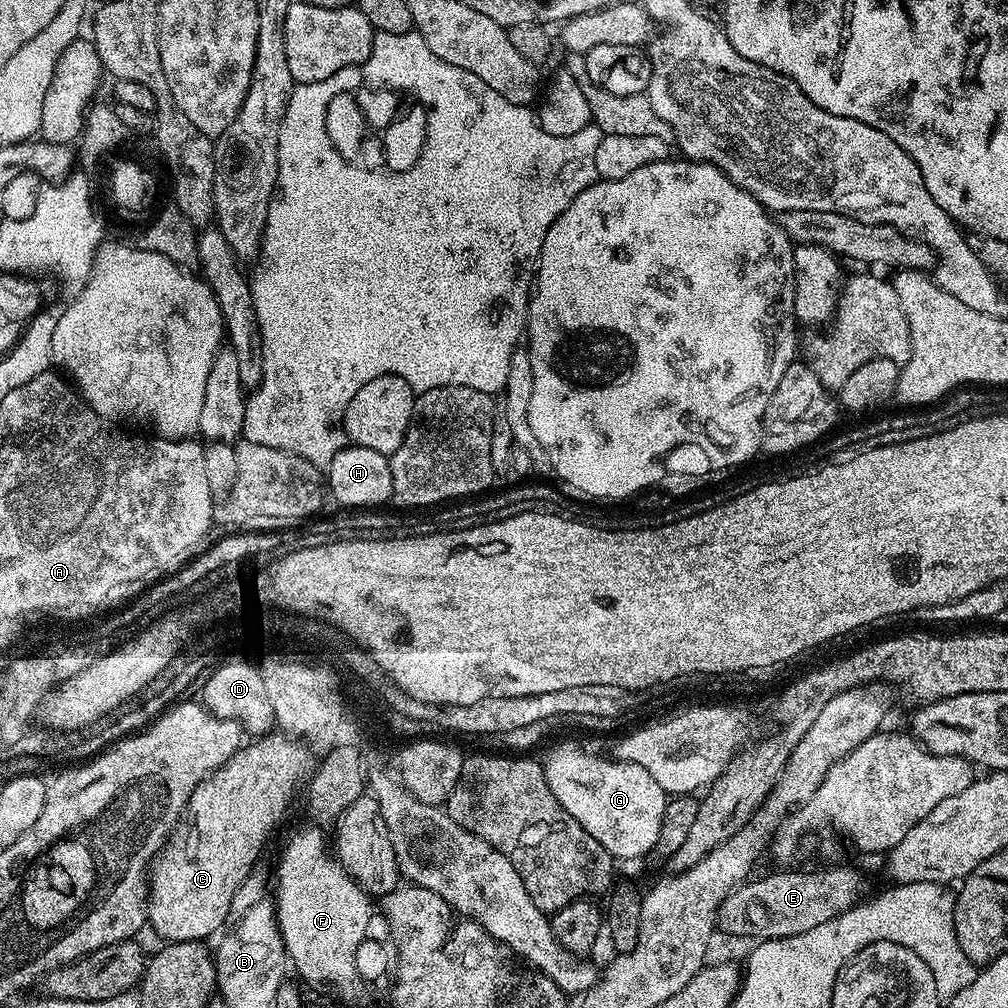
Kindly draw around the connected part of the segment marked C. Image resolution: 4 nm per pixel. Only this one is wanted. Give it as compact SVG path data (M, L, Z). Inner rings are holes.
M283 731L261 735L245 743L225 764L212 772L194 790L188 799L187 809L176 825L168 843L160 850L160 855L150 865L148 877L148 919L147 923L161 936L161 941L190 942L207 941L228 922L230 902L238 894L238 886L257 867L260 847L268 840L268 835L280 824L280 819L292 804L292 795L311 777L317 763L313 749L303 740L293 738Z

